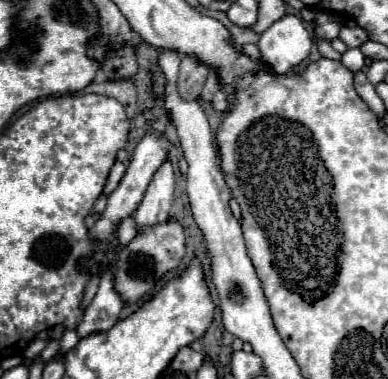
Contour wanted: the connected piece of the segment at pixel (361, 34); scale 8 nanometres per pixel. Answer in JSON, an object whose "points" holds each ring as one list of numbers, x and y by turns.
{"points":[[341,27,339,39,347,45,347,47,361,47,365,41,369,41,367,31,363,27]]}

